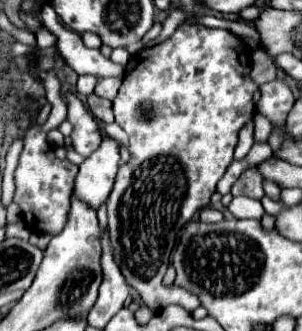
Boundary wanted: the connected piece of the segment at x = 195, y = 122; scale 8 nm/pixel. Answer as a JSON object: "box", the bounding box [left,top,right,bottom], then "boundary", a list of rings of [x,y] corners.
{"box":[107,19,259,311],"boundary":[[[185,19],[175,33],[153,47],[135,53],[127,67],[123,85],[113,99],[115,121],[129,135],[131,159],[119,167],[111,197],[107,199],[109,235],[115,261],[121,267],[127,283],[139,293],[145,307],[159,311],[171,303],[193,311],[201,305],[199,297],[179,285],[163,285],[163,275],[169,267],[169,255],[183,225],[197,211],[209,205],[217,181],[233,161],[239,129],[253,117],[253,93],[259,85],[251,81],[251,61],[247,43],[227,29],[211,29],[193,19]]]}

